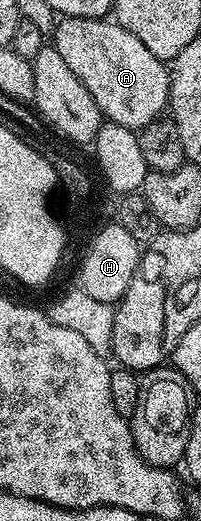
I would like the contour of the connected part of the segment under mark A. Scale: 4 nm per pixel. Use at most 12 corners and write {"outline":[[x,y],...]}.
{"outline":[[64,17],[57,54],[110,123],[168,111],[168,65],[107,18]]}

